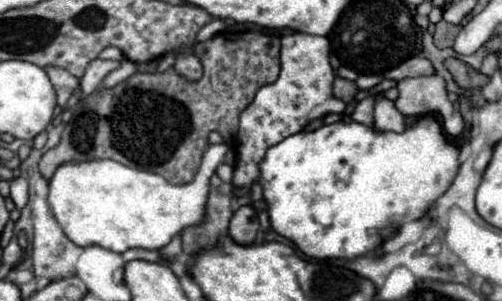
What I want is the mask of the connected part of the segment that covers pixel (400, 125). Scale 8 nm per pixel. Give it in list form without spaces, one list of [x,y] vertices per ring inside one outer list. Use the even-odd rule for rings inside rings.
[[[381,95],[375,99],[375,127],[379,131],[393,131],[393,133],[403,133],[407,129],[405,117],[395,109],[393,101],[387,101]]]

